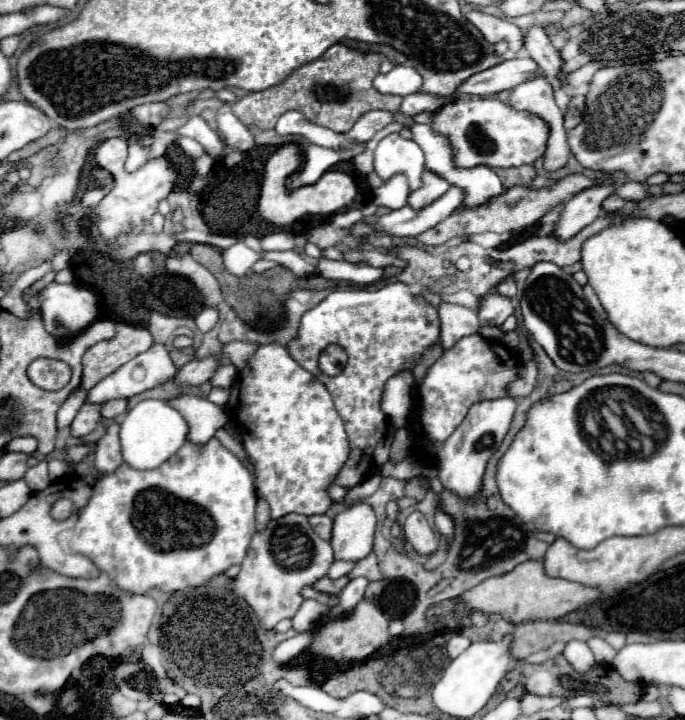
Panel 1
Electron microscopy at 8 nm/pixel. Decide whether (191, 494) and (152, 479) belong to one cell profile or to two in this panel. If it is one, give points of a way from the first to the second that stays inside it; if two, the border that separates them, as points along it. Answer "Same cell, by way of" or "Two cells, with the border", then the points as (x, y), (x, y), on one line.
Same cell, by way of (171, 485)

